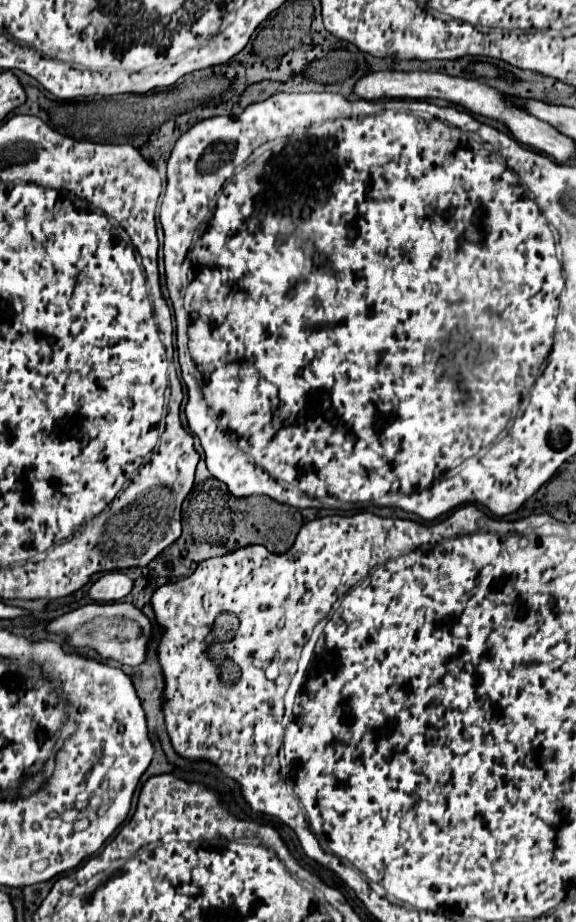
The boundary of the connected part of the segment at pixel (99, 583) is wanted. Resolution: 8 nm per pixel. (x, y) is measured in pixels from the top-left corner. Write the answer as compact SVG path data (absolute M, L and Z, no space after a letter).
M113 571L105 573L91 585L89 597L93 601L119 601L125 595L129 595L131 589L133 589L133 579L127 577L125 573Z

